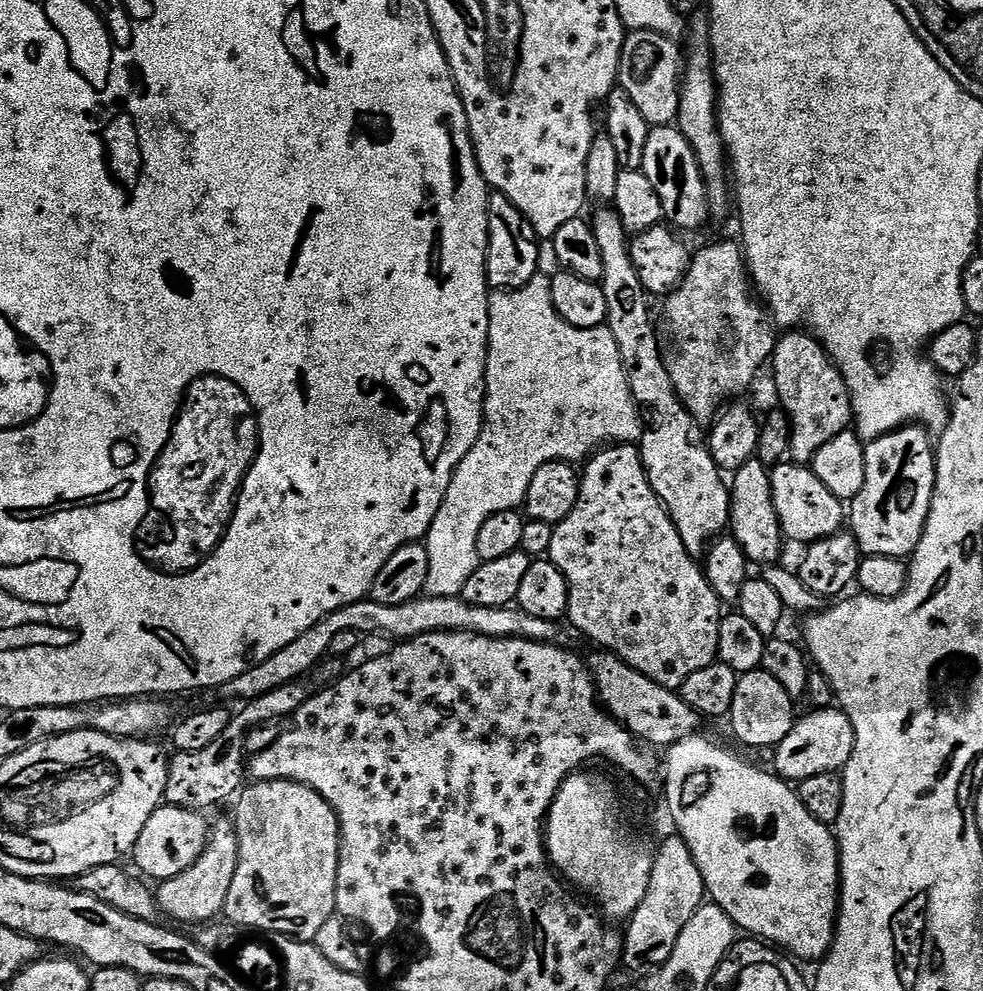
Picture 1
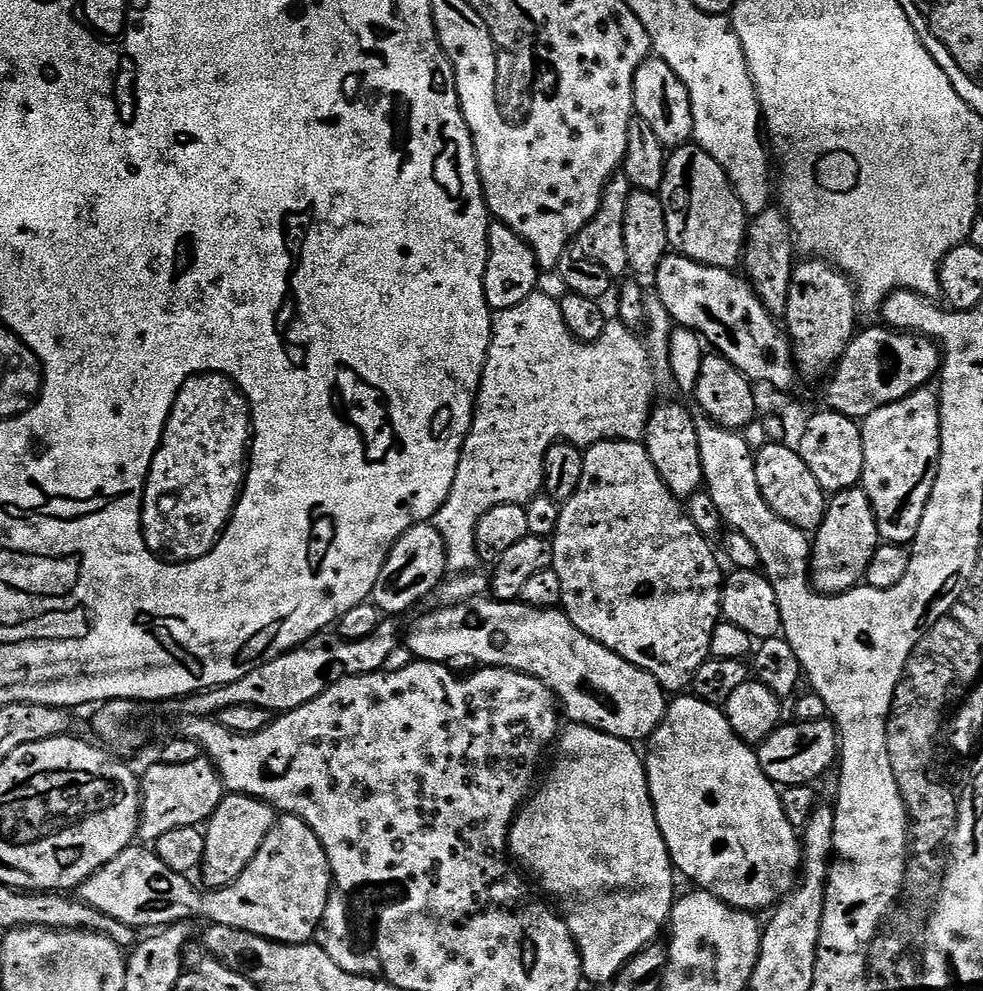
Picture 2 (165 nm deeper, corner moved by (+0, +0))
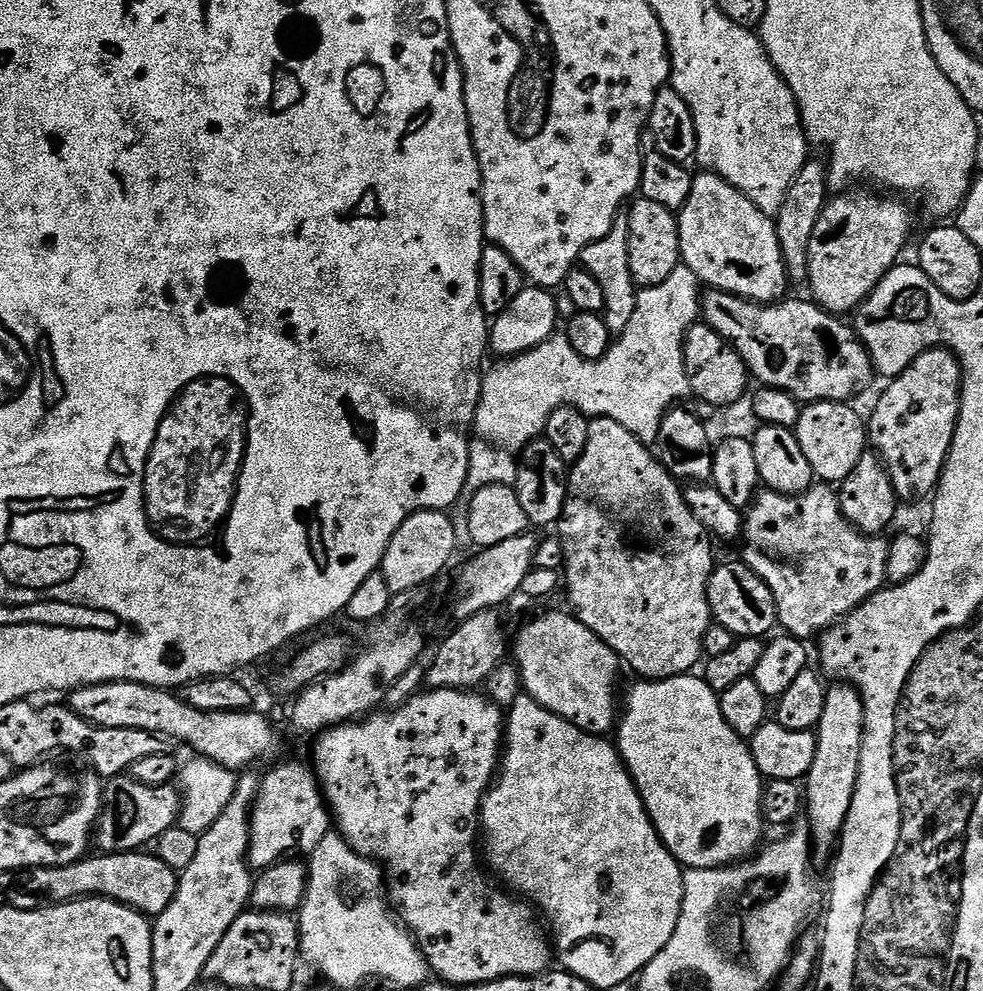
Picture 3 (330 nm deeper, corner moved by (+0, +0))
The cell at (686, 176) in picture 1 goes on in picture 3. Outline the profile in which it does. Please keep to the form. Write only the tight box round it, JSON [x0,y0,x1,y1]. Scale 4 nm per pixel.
[678,170,790,304]

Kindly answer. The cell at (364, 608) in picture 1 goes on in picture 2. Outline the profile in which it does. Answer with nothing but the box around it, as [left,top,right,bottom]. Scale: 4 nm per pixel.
[406,596,670,742]

